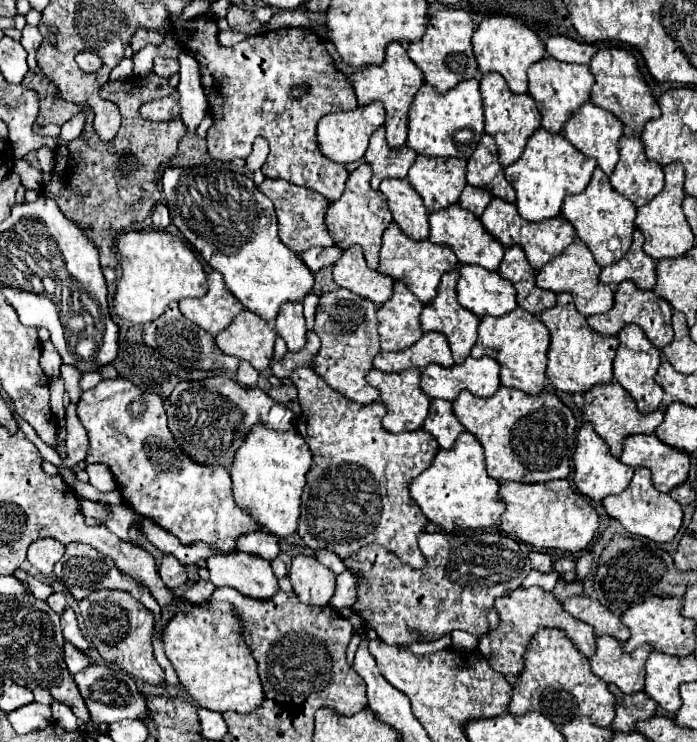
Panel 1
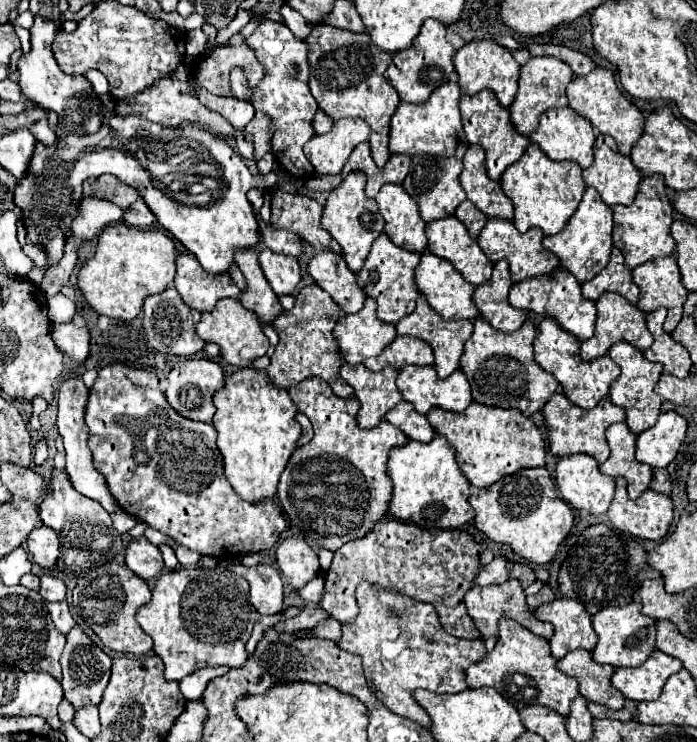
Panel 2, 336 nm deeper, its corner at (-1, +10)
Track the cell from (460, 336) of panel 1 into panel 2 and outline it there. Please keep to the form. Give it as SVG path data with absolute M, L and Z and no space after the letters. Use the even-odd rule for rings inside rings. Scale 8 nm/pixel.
M419 296L415 312L397 322L397 334L399 336L415 336L415 338L425 340L435 352L435 366L437 366L439 378L447 378L451 372L455 372L459 368L463 344L473 334L473 322L471 320L443 320L433 308L429 308L425 298Z

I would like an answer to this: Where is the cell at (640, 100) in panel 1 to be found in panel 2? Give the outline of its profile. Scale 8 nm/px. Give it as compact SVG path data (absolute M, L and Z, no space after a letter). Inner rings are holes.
M595 68L589 72L585 78L573 78L571 84L567 86L567 98L569 106L577 110L581 116L589 118L591 124L601 132L609 134L617 140L619 152L629 154L633 144L641 138L643 126L645 126L645 116L643 112L621 92L615 80L615 72L609 68Z

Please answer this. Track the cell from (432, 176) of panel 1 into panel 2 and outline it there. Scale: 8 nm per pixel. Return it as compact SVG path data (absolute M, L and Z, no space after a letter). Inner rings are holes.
M413 156L411 162L411 172L407 174L403 188L417 200L419 204L419 214L425 222L433 222L439 218L445 218L455 212L455 208L465 200L465 192L459 182L459 174L463 170L463 162L457 158L423 158L423 156Z

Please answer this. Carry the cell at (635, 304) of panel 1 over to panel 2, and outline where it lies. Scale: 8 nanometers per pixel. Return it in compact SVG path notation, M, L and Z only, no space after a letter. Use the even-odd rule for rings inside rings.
M605 292L601 294L601 298L597 300L597 324L595 324L595 334L593 338L581 342L581 358L583 360L593 360L599 356L605 356L607 350L611 348L613 342L621 342L627 340L631 342L635 348L639 350L647 350L653 344L653 334L649 334L647 326L645 326L645 312L639 310L635 304L627 302L625 298L621 298L619 294L613 292Z

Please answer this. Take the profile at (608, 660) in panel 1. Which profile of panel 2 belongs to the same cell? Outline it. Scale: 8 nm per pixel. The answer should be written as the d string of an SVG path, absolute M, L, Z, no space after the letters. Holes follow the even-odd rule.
M575 650L557 662L559 670L579 680L579 692L589 702L603 704L613 710L621 710L625 696L611 684L613 666L601 666L593 662L591 652Z

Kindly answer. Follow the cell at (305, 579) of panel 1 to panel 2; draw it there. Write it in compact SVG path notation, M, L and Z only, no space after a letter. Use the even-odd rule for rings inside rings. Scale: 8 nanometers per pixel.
M283 540L275 556L285 582L295 590L301 590L309 580L313 580L319 574L319 556L305 540Z

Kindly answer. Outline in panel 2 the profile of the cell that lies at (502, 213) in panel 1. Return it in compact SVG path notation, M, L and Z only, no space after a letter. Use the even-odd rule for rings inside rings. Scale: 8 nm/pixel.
M491 218L483 226L477 242L491 262L499 262L501 258L509 260L513 282L521 282L521 280L531 278L531 276L551 274L555 268L559 268L557 254L553 254L549 250L543 250L543 230L541 228L529 228L527 232L517 232L513 222L501 220L501 218Z

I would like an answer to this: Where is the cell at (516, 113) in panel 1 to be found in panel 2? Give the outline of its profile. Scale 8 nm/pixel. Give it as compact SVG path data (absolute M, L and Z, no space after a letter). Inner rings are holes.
M483 90L475 96L463 96L459 106L461 106L461 114L463 114L463 126L465 126L467 140L471 144L479 144L485 148L487 174L491 180L499 180L503 170L521 158L525 148L531 144L531 140L523 134L517 134L517 130L509 118L509 110L497 102L497 98L491 90Z

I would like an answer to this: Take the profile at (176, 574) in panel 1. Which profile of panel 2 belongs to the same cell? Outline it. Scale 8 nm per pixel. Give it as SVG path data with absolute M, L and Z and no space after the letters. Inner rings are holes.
M143 536L135 538L127 546L125 562L137 576L141 576L145 580L157 578L163 572L163 568L165 568L161 550L155 544L151 544L147 538L143 538Z

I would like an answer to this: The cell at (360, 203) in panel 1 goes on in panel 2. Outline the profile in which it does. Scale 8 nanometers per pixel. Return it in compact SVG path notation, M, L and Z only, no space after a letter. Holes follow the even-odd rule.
M361 172L349 174L329 194L329 198L325 202L321 224L339 242L349 270L353 270L357 274L357 270L361 270L361 266L363 266L363 262L371 250L373 240L383 232L383 226L385 226L385 220L379 214L377 202L365 196L365 174L361 174Z

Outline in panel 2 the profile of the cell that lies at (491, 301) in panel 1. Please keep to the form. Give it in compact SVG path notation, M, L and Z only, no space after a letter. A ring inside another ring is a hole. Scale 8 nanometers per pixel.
M423 252L421 262L415 270L415 280L417 280L417 288L421 290L421 294L427 296L429 306L445 320L461 320L461 318L475 320L477 318L477 310L473 310L475 286L469 286L469 282L465 282L465 278L457 274L455 266L445 262L445 258L437 258L431 252Z

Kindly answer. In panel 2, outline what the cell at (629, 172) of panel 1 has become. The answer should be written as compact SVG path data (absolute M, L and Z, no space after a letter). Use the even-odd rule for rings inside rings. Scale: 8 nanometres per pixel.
M607 134L595 140L595 162L583 170L587 186L593 186L601 200L609 206L629 204L637 194L641 172L633 166L631 158L617 150L617 142Z

